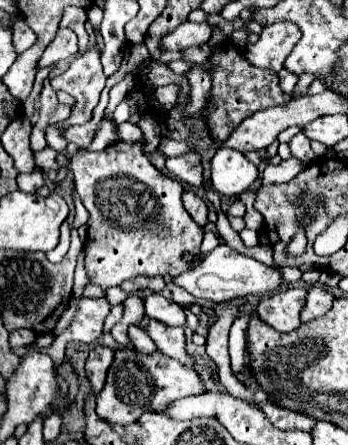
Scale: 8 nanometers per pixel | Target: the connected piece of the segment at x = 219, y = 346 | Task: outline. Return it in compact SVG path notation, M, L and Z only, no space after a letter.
M236 299L232 301L232 305L228 309L222 309L218 313L216 323L210 329L210 335L206 339L206 353L208 357L218 365L218 375L220 381L224 383L224 387L228 389L230 395L245 400L247 403L254 403L256 406L267 399L266 393L262 390L256 392L246 390L240 383L236 383L236 379L232 377L230 371L230 355L228 355L228 329L232 325L232 321L238 315L238 305L242 305L244 299Z

